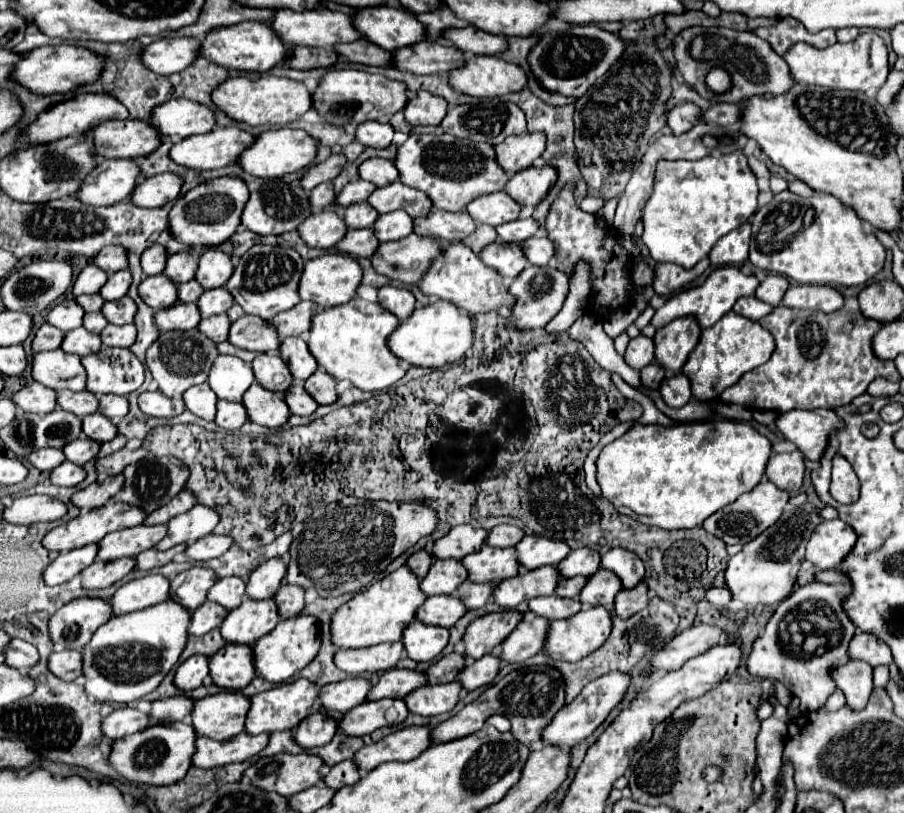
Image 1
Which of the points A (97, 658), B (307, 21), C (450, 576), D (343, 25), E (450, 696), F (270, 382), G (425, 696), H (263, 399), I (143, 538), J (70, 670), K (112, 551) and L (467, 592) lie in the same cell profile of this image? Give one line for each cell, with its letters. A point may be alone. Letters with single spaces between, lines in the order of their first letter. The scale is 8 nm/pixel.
A
B D
C
E G
F
H
I K
J
L

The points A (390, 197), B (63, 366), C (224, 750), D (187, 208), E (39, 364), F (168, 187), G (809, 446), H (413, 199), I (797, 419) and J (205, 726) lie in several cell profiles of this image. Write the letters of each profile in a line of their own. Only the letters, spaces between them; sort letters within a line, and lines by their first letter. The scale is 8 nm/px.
A H
B E
C
D
F
G I
J

